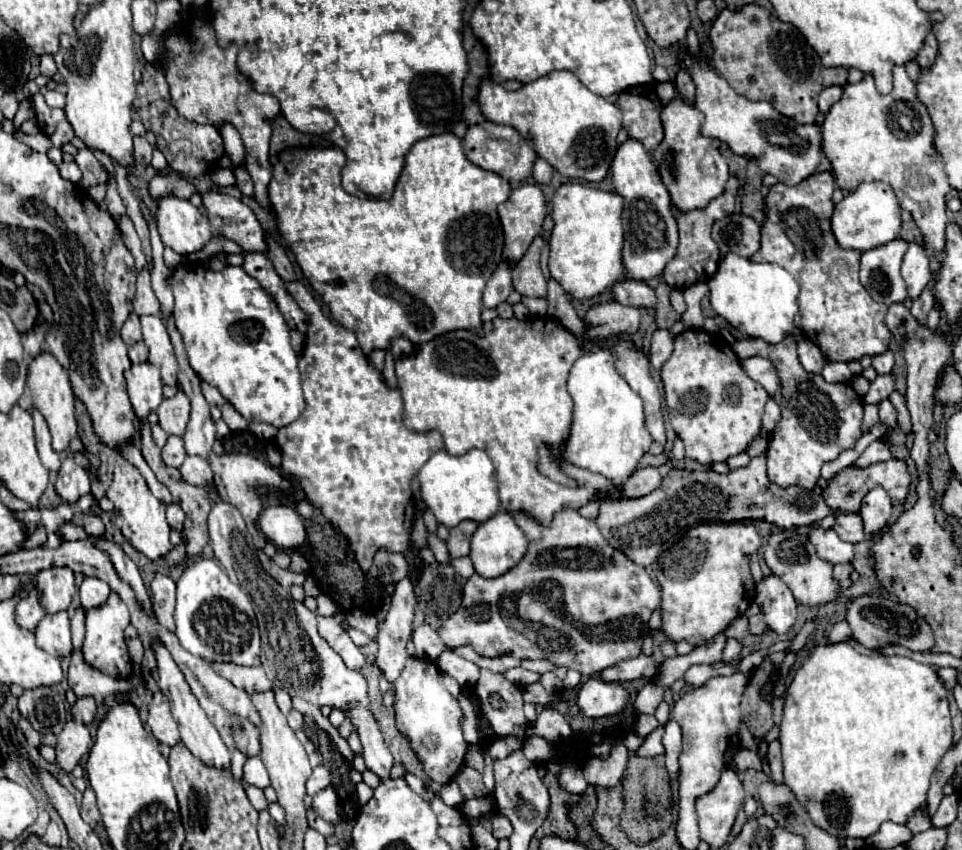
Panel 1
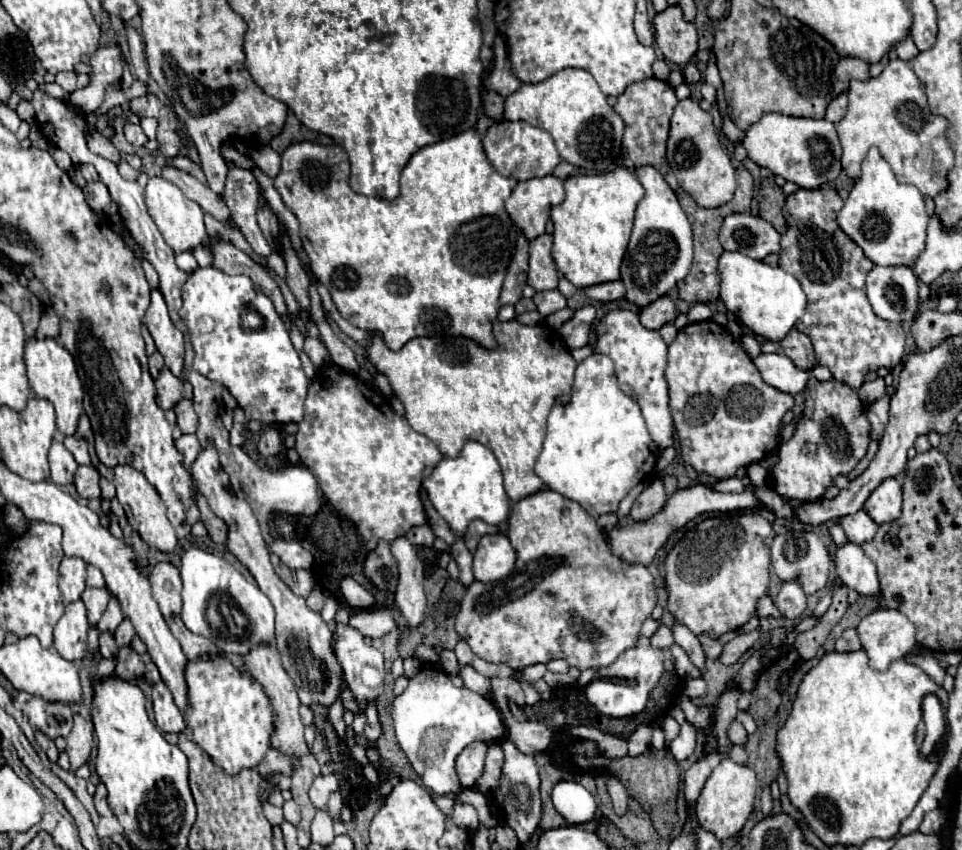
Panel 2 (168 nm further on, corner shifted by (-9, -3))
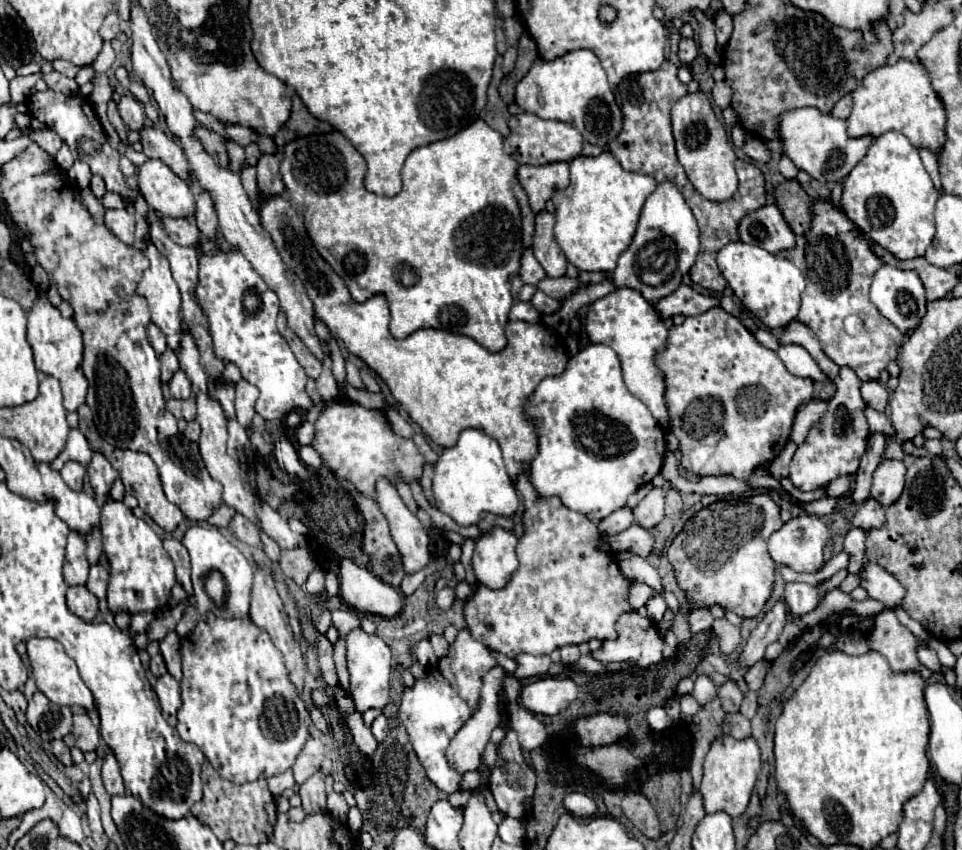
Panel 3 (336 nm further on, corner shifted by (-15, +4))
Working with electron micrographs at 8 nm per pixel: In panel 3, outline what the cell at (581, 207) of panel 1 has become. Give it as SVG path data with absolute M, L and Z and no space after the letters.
M602 152L600 156L576 156L574 160L570 160L570 184L566 188L556 188L552 196L552 202L556 206L554 234L568 262L574 264L578 270L612 274L612 270L616 268L618 256L632 242L632 236L636 232L636 224L640 218L640 210L646 198L654 192L654 188L656 188L654 178L624 170L610 152Z

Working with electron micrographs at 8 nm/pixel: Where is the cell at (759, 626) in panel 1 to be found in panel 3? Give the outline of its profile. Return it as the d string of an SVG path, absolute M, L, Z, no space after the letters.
M716 618L712 626L714 626L714 636L718 638L722 650L730 652L740 644L740 630L732 626L726 618Z

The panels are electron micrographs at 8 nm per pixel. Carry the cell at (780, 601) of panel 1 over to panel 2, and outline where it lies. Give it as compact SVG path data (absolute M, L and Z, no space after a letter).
M788 581L788 583L782 585L774 603L780 609L782 617L796 621L796 619L802 617L802 613L806 609L806 595L796 581Z

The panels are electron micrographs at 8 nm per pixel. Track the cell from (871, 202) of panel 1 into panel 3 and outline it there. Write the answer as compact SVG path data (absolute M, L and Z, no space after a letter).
M900 132L878 136L864 158L844 180L840 208L874 242L892 252L898 260L924 256L934 240L934 206L940 192L934 188L922 166L918 148Z

